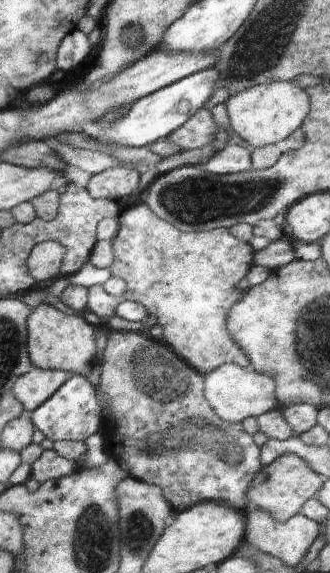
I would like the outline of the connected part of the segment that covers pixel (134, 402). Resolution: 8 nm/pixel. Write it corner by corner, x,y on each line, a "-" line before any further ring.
112,330
108,337
105,338
106,345
104,346
103,361
101,367
101,377
99,377
99,387
95,389
95,395
97,395
97,401
101,405
103,417
103,426
100,429
102,438
104,439
104,453
108,458
121,459
121,461
127,461
127,465
130,466
130,473
133,477
159,486
162,489
162,493
165,495
167,501
174,505
177,513
189,509
192,505
198,503
204,503
205,501
223,501
225,505
234,506
235,509
246,510
248,501
247,495
250,495
251,484
254,483
255,477
258,476
261,469
261,461
259,461
259,447
251,443
251,437
247,435
247,432
243,433
240,423
226,422
215,413
214,408
209,405
209,399
203,397
203,377
197,375
197,371
184,359
181,359
179,354
175,353
174,349
171,349
170,345
163,342
161,339
155,339
150,337
146,332
129,332

